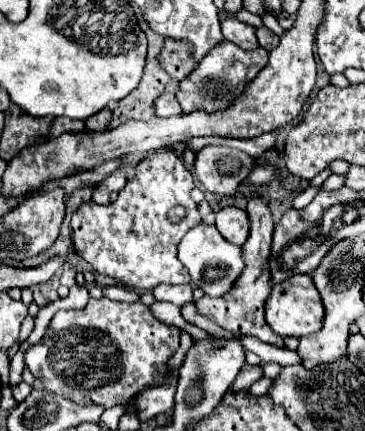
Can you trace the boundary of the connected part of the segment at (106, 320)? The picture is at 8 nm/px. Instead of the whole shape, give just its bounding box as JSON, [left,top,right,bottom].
[25,296,181,408]

